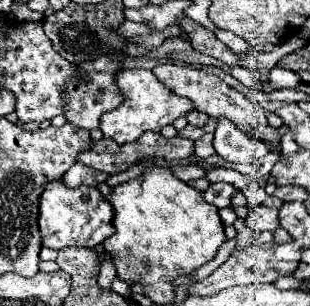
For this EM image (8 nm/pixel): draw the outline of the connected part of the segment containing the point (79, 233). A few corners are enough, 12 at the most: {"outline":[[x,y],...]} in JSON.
{"outline":[[45,185],[43,245],[97,247],[115,233],[111,203],[93,187]]}

